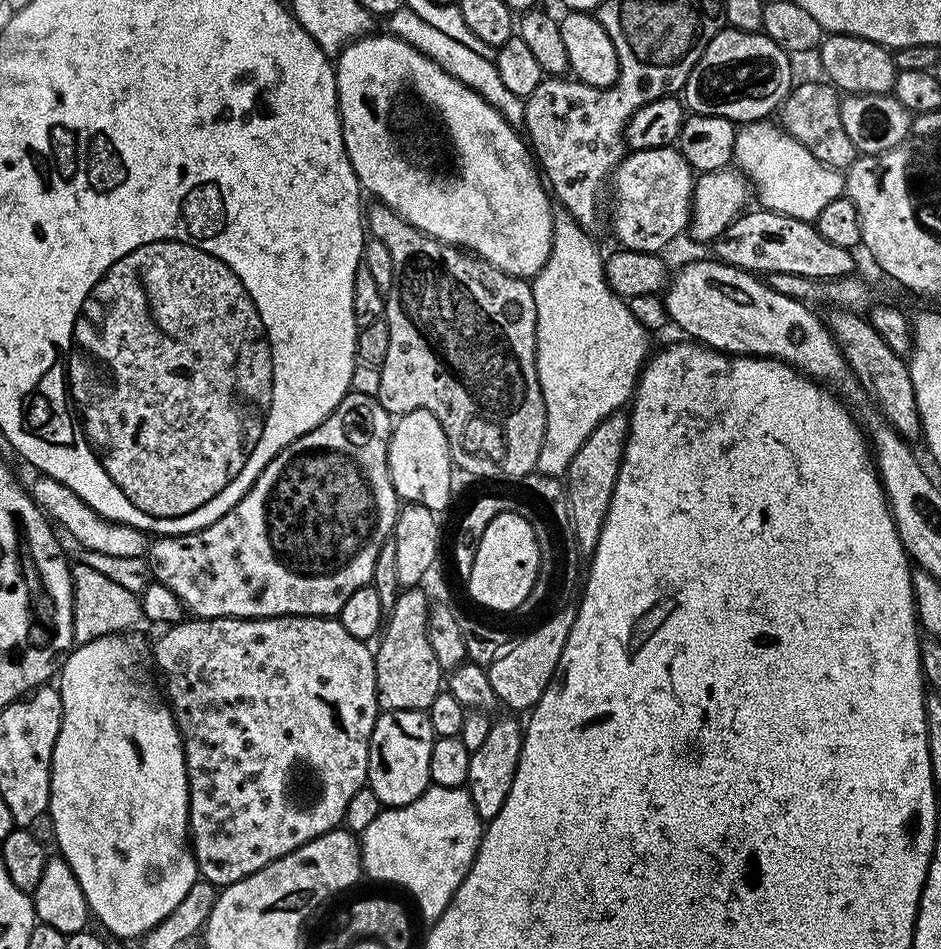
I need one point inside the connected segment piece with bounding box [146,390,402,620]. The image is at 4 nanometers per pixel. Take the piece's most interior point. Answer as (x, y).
(306, 535)

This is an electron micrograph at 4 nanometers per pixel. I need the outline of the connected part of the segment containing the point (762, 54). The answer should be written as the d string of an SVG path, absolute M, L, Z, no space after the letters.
M725 27L712 39L710 46L706 46L702 58L698 58L690 78L684 83L683 103L689 113L726 118L737 126L763 121L779 109L794 87L792 64L788 60L791 60L789 53L782 51L763 31L740 32L736 28Z

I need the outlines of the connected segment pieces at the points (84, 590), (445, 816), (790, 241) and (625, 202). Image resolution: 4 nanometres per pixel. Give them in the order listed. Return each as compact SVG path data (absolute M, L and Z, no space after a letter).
M76 562L71 565L72 569L72 613L74 614L74 630L72 639L76 644L85 644L91 640L97 640L103 636L112 636L115 634L124 634L136 623L144 620L142 606L140 605L139 595L123 586L118 586L118 582L113 582L111 578L106 578L106 574L94 570L91 566L86 566L83 562Z
M429 786L414 802L401 808L384 808L366 826L366 830L359 837L360 858L362 868L376 880L385 880L388 884L397 884L405 888L416 899L422 915L428 922L434 922L450 906L458 886L466 878L470 866L476 860L476 851L480 848L482 835L482 821L474 810L474 802L470 798L467 787L439 788Z
M745 211L737 216L723 234L715 237L711 255L723 264L745 268L753 274L802 274L811 280L853 275L853 253L842 246L834 246L834 242L826 242L815 223L783 216L780 212L759 211Z
M675 147L651 148L641 152L632 150L616 165L616 213L612 216L612 228L625 249L633 252L663 253L664 247L690 224L694 203L694 173L686 158Z

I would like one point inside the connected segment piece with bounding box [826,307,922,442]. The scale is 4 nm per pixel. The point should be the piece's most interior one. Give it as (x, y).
(885, 375)

